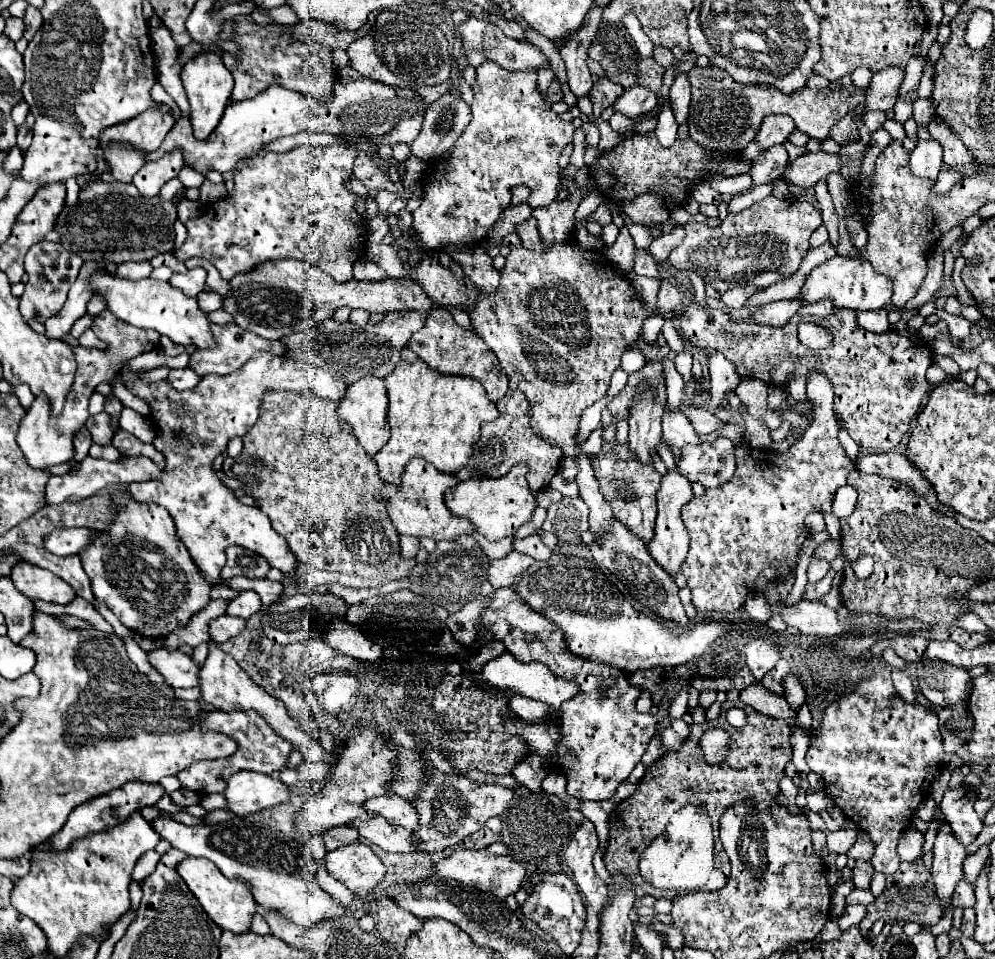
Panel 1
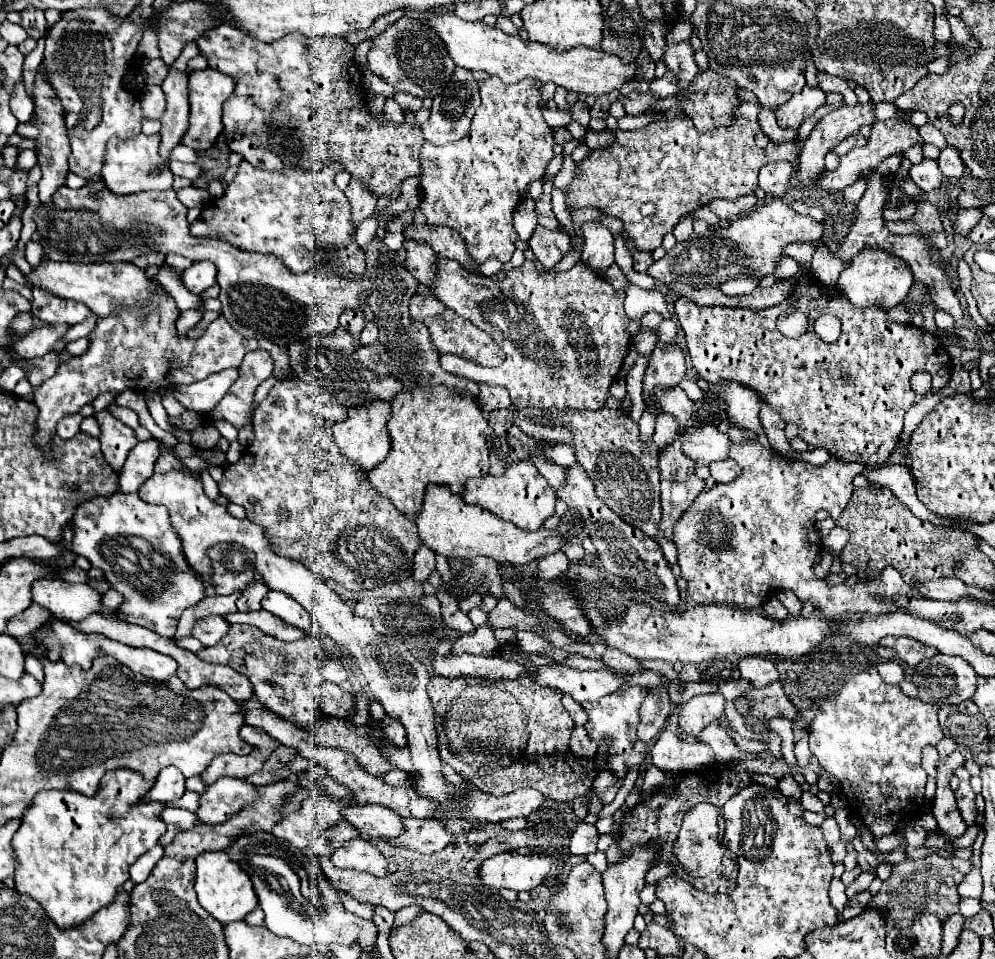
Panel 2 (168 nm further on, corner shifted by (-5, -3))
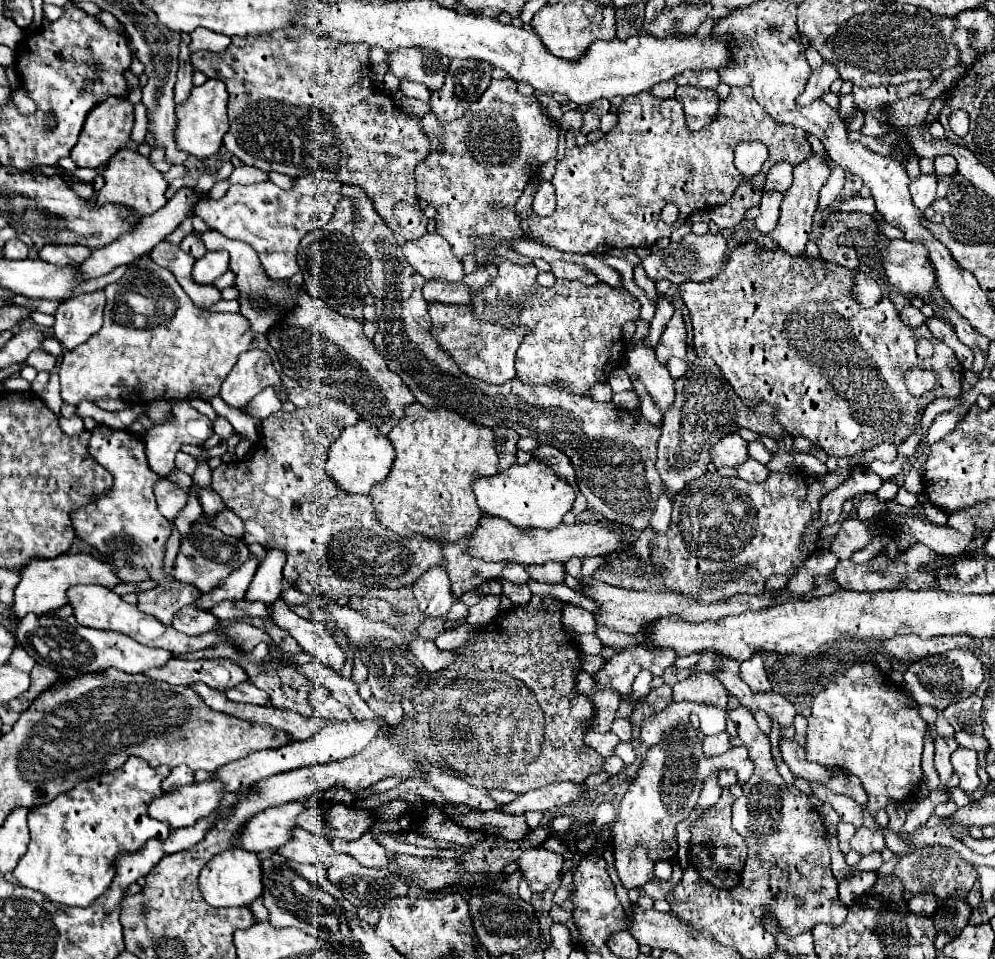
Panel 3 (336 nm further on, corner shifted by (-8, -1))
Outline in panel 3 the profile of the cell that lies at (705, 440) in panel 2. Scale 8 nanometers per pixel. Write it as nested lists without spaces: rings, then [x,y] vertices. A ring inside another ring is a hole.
[[[726,435],[710,451],[712,463],[716,467],[738,467],[748,459],[748,443],[738,435]]]

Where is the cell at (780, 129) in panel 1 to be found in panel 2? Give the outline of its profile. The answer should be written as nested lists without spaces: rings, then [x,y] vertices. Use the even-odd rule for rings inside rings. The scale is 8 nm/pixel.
[[[805,85],[801,95],[791,97],[787,103],[775,109],[777,123],[781,129],[797,129],[823,103],[825,103],[825,93],[821,89],[811,89]]]

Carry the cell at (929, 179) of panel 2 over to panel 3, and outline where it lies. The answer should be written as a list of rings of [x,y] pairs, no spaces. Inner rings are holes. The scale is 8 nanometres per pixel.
[[[920,175],[910,181],[910,195],[914,207],[924,211],[926,207],[932,205],[932,201],[936,199],[936,181],[938,181],[936,175]]]

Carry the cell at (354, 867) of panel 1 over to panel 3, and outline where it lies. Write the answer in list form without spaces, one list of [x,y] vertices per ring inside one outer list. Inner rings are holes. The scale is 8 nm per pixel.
[[[364,835],[356,841],[340,841],[338,847],[340,847],[338,851],[352,855],[364,867],[384,869],[388,865],[388,855],[386,855],[384,847],[378,845],[372,835]]]

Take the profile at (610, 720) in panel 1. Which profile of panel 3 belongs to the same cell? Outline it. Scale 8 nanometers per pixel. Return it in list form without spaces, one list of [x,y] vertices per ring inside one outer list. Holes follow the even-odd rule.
[[[640,671],[640,675],[635,678],[632,685],[632,701],[626,699],[630,705],[634,705],[634,701],[638,699],[644,699],[648,693],[650,693],[650,681],[652,681],[652,675],[650,671]]]

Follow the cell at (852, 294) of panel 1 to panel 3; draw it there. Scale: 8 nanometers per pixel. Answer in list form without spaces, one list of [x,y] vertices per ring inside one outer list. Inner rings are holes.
[[[892,239],[890,247],[880,251],[880,259],[888,281],[904,295],[930,297],[938,287],[928,249],[924,245]]]

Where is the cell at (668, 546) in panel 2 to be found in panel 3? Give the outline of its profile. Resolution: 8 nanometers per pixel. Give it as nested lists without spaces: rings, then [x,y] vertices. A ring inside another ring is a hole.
[[[662,483],[662,495],[658,499],[658,507],[650,519],[654,531],[666,531],[666,527],[670,525],[670,513],[672,513],[672,501],[666,495],[666,485]]]

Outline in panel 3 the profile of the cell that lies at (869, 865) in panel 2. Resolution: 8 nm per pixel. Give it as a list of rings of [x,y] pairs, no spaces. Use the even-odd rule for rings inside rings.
[[[858,827],[856,835],[850,839],[850,847],[858,851],[860,855],[870,855],[874,851],[882,851],[886,847],[882,829],[868,829],[868,827]]]

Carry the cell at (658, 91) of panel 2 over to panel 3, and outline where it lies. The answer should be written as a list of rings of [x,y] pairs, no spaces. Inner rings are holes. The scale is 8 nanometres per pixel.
[[[686,71],[686,75],[678,75],[678,85],[692,85],[698,89],[716,89],[720,77],[716,71]]]

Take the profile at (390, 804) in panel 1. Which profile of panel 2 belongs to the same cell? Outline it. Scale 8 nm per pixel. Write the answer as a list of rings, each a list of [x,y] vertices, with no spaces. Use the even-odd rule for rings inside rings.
[[[351,805],[343,809],[343,817],[355,825],[361,835],[375,839],[399,837],[405,833],[403,817],[399,817],[393,809],[385,805]]]

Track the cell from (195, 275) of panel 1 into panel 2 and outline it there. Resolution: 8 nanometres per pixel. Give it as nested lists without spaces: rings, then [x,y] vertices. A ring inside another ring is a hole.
[[[209,261],[193,263],[181,273],[181,281],[193,295],[201,295],[205,289],[215,285],[215,265]]]

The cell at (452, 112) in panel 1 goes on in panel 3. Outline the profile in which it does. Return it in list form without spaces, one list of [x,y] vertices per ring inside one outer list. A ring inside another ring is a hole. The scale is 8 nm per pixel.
[[[454,59],[448,67],[444,85],[432,93],[432,99],[430,99],[432,111],[438,115],[438,119],[442,119],[442,123],[446,123],[446,119],[458,119],[458,115],[462,115],[464,109],[470,107],[470,103],[480,99],[482,91],[486,91],[490,81],[492,81],[490,63],[478,61],[478,59]]]

